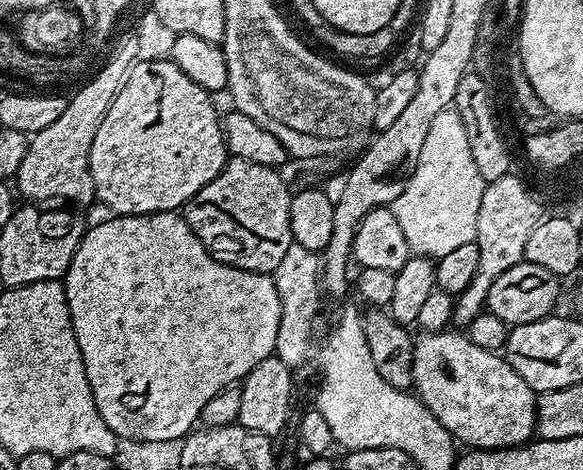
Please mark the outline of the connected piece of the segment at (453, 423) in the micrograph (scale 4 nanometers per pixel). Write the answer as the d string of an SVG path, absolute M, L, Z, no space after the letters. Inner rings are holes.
M443 331L417 336L414 341L414 363L412 364L412 389L420 402L427 407L450 431L461 446L473 449L512 449L533 440L536 432L537 394L510 367L499 352L475 345L463 332Z

